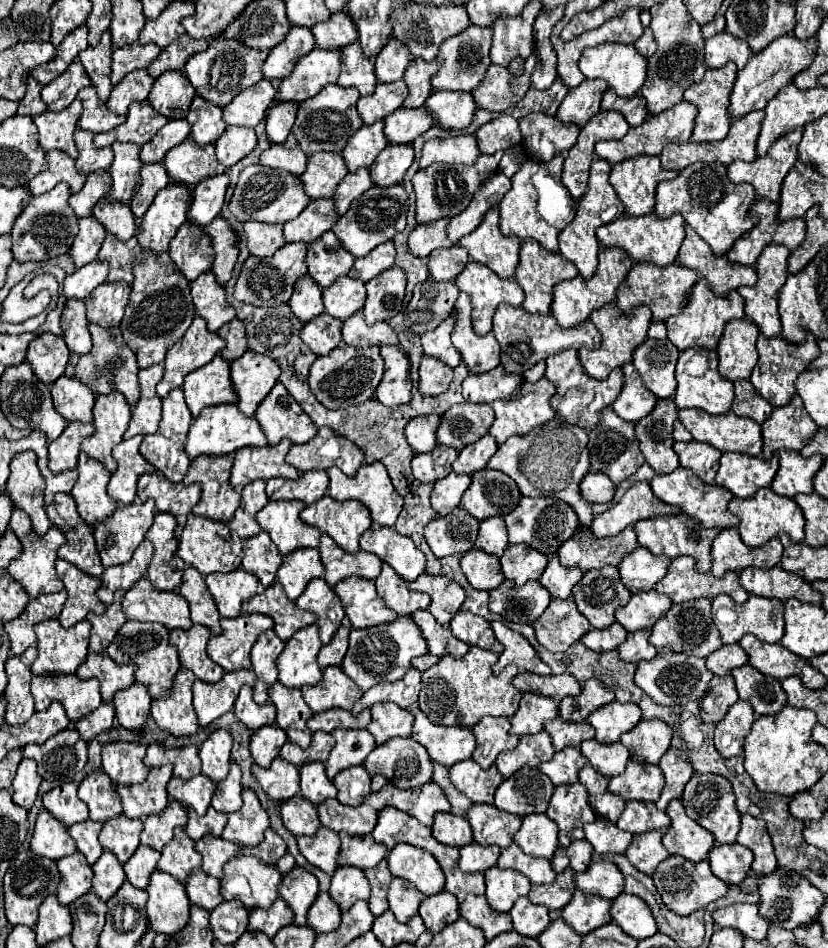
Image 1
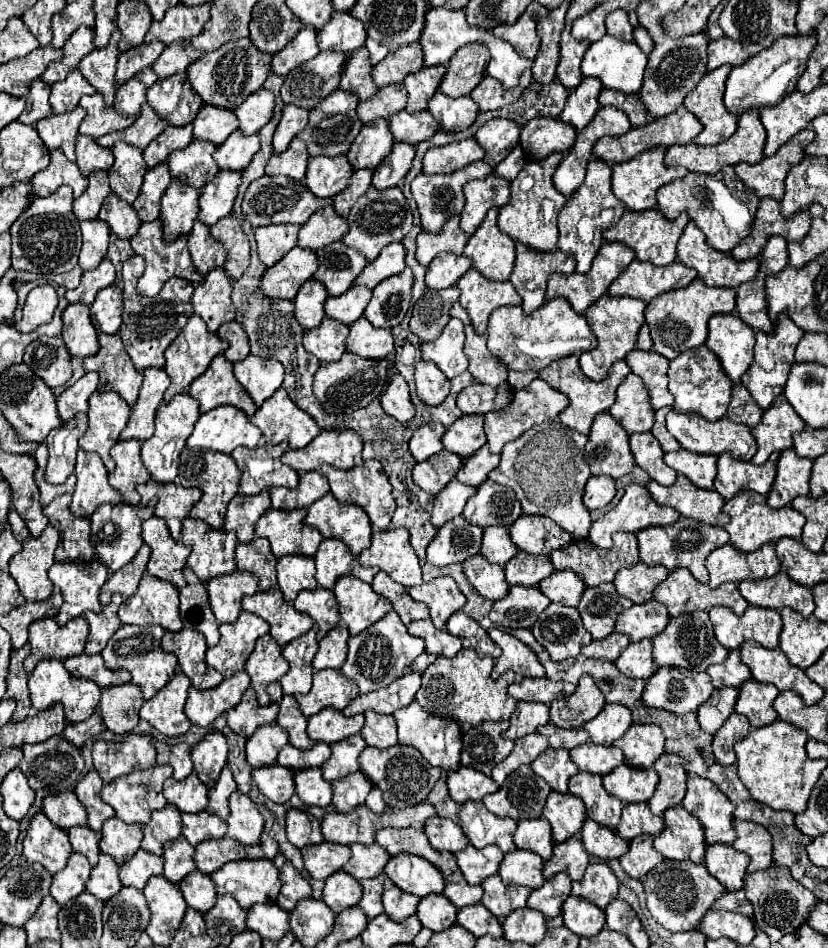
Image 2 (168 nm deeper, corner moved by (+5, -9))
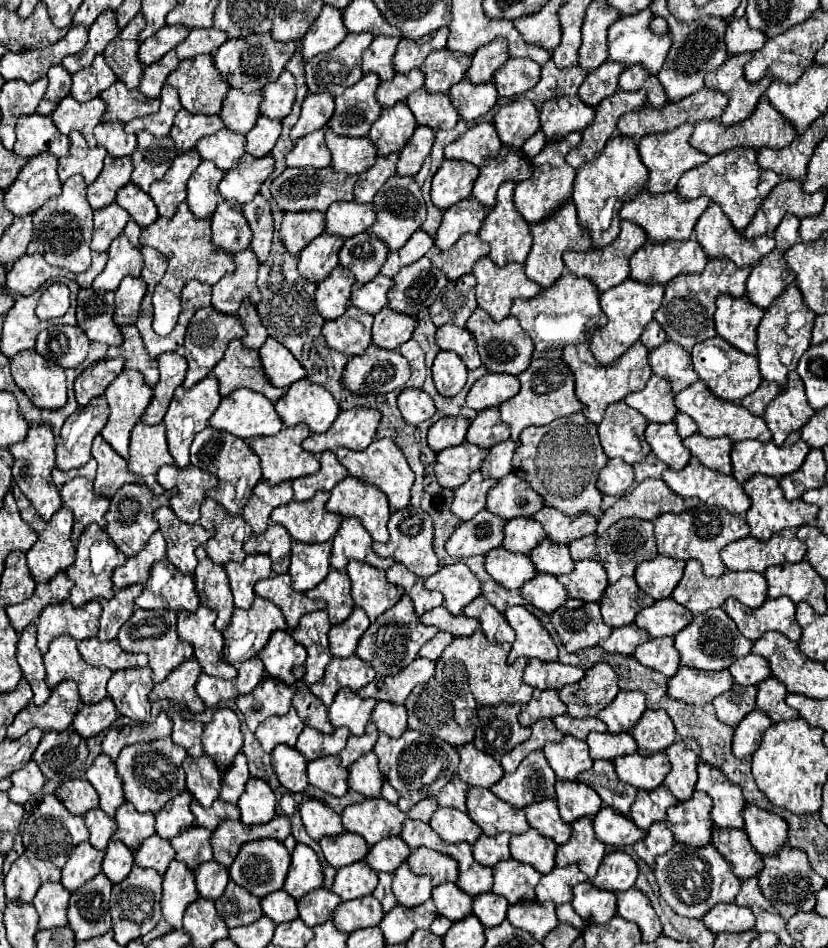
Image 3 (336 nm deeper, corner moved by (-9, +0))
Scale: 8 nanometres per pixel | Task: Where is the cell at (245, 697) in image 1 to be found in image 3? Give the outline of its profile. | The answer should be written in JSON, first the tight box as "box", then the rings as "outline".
{"box":[237,677,295,731],"outline":[[[267,677],[255,687],[255,691],[239,695],[237,707],[241,709],[247,727],[255,731],[267,717],[285,715],[289,711],[293,693],[295,693],[293,685],[283,685],[281,681]]]}

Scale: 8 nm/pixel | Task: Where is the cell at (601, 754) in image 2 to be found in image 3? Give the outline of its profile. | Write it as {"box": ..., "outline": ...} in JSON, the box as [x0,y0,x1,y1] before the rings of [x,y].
{"box":[587,733,637,759],"outline":[[[589,733],[587,737],[591,759],[615,759],[619,755],[631,755],[637,751],[637,743],[631,733]]]}

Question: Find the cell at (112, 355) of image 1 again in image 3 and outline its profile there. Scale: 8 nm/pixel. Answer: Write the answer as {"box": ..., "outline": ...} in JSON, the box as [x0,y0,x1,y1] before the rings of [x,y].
{"box":[109,325,159,385],"outline":[[[135,325],[121,327],[123,333],[123,345],[119,347],[109,347],[109,357],[125,357],[125,367],[127,369],[137,369],[145,375],[147,385],[155,385],[159,381],[159,365],[157,359],[147,357],[147,351],[143,349],[143,341],[139,337],[139,331]]]}

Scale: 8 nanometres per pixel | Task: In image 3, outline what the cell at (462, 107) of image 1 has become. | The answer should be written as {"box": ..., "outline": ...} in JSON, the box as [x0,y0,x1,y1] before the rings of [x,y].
{"box":[449,79,499,121],"outline":[[[463,79],[451,87],[449,97],[451,97],[453,105],[459,109],[461,117],[471,121],[471,119],[485,115],[497,103],[499,93],[497,93],[493,83],[473,85],[473,83]]]}

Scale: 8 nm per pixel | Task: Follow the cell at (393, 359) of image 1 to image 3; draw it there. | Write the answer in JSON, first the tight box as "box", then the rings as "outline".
{"box":[399,389,435,425],"outline":[[[403,389],[399,393],[399,411],[407,425],[419,425],[435,415],[435,403],[421,389]]]}

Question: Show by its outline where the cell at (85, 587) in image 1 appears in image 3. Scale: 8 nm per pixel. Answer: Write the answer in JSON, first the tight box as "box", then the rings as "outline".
{"box":[67,525,125,607],"outline":[[[89,525],[83,535],[81,535],[81,543],[77,547],[77,559],[75,563],[67,569],[67,577],[73,579],[73,589],[71,589],[71,597],[69,601],[75,605],[75,607],[81,607],[85,605],[87,601],[93,601],[93,599],[99,599],[99,597],[105,597],[105,599],[111,599],[113,597],[113,581],[111,581],[111,575],[113,575],[113,569],[123,565],[125,563],[125,555],[115,549],[113,541],[107,537],[105,529],[101,529],[99,525]]]}

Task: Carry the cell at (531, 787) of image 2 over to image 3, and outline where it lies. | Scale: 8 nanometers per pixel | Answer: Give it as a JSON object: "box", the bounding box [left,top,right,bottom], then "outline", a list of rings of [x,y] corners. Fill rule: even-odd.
{"box":[491,751,555,809],"outline":[[[535,751],[521,761],[515,773],[505,773],[505,777],[501,777],[501,781],[495,783],[491,791],[499,799],[523,809],[525,805],[541,801],[543,797],[553,799],[555,797],[553,785],[555,785],[553,769],[549,767],[543,751]],[[543,787],[547,787],[547,795]]]}

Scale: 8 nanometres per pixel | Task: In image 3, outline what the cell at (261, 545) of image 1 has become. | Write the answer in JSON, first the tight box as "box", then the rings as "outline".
{"box":[243,525,291,573],"outline":[[[269,525],[265,533],[251,535],[243,545],[247,555],[265,553],[273,561],[275,573],[287,573],[289,569],[289,555],[291,555],[291,537],[283,525]]]}

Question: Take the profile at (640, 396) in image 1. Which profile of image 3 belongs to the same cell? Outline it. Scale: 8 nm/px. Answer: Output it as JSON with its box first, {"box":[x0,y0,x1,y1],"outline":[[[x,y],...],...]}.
{"box":[625,375,677,423],"outline":[[[651,375],[645,389],[635,391],[625,397],[625,403],[637,409],[651,423],[671,423],[677,417],[675,399],[671,393],[671,385],[663,381],[663,377]]]}

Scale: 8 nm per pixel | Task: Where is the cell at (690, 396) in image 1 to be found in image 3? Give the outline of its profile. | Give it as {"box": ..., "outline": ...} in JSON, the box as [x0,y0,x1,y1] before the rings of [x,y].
{"box":[691,337,763,403],"outline":[[[713,337],[713,339],[707,339],[699,345],[695,345],[691,351],[691,357],[693,357],[693,369],[697,371],[699,379],[705,381],[705,385],[711,389],[713,395],[717,395],[725,401],[739,403],[743,397],[751,395],[763,379],[759,373],[759,367],[757,367],[757,357],[737,351],[721,337]]]}

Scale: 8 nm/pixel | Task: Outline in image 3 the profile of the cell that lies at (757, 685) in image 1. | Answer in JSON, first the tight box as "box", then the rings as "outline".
{"box":[757,677,799,723],"outline":[[[775,677],[765,679],[763,685],[757,687],[757,707],[761,711],[765,711],[773,723],[799,717],[799,713],[795,713],[795,709],[787,707],[785,697],[787,697],[785,685],[781,681],[777,681]]]}

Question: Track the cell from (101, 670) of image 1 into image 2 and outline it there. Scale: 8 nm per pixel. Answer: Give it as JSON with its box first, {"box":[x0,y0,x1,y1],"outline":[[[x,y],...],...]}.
{"box":[65,656,131,690],"outline":[[[73,656],[65,660],[65,668],[69,670],[69,674],[75,674],[77,678],[87,678],[93,680],[101,690],[109,688],[109,686],[119,686],[119,684],[127,684],[131,680],[131,674],[127,670],[109,670],[103,664],[101,656]]]}

